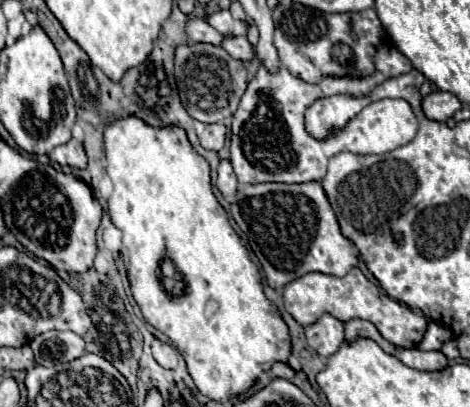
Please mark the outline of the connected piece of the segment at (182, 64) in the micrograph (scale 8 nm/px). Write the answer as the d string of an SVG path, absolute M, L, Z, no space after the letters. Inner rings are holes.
M185 43L175 51L175 81L185 111L203 123L219 123L237 111L239 99L247 89L247 67L233 59L223 47L209 43Z

